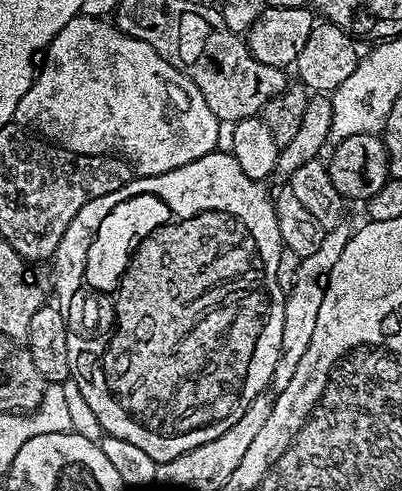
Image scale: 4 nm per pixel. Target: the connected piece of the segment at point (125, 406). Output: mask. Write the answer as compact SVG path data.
M229 151L209 153L184 167L176 167L155 177L135 176L116 191L100 195L100 199L92 199L80 207L76 219L68 223L64 239L60 239L52 266L54 285L59 295L70 297L64 304L70 377L76 387L80 387L80 395L84 395L84 403L88 403L103 434L133 443L156 463L170 461L184 451L219 437L230 426L230 422L244 415L246 408L261 393L267 392L280 359L280 339L284 335L286 293L276 281L276 265L283 248L278 214L271 194L266 194L259 182L248 179L248 175L240 171L240 163L236 163L234 154Z

